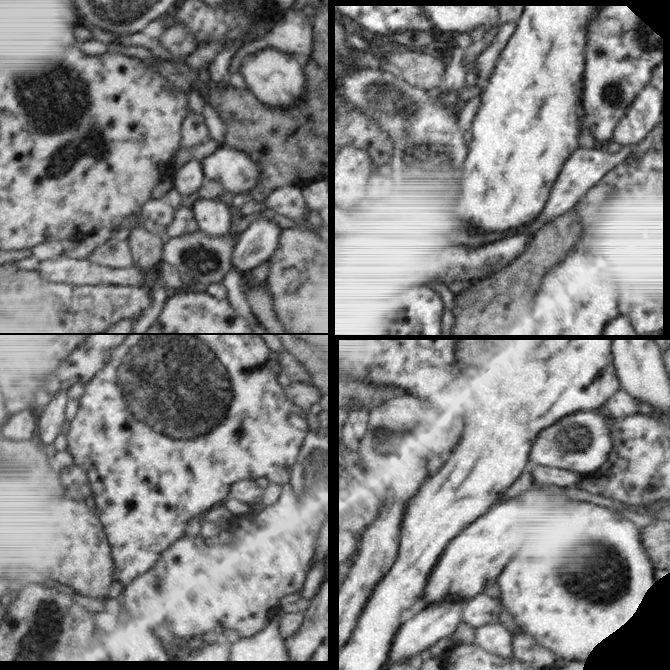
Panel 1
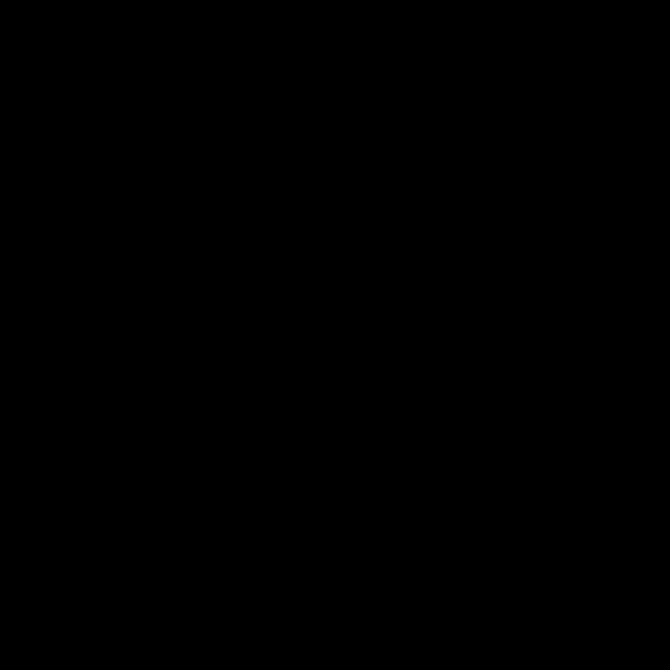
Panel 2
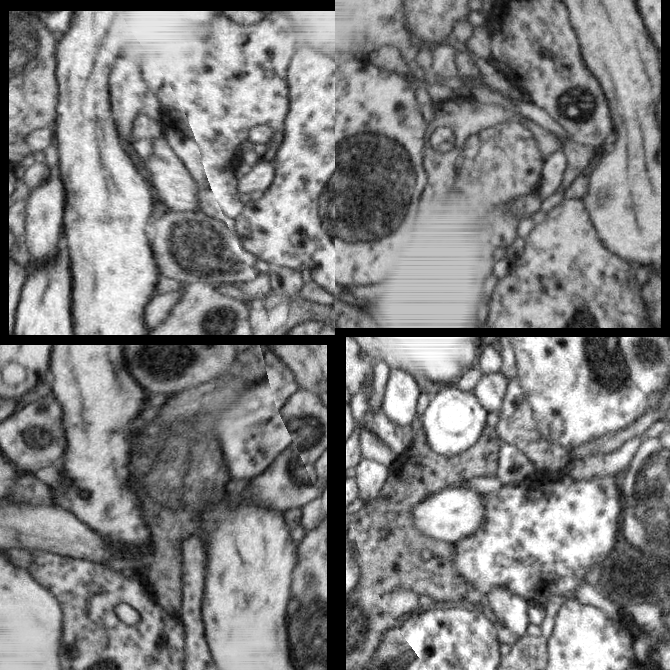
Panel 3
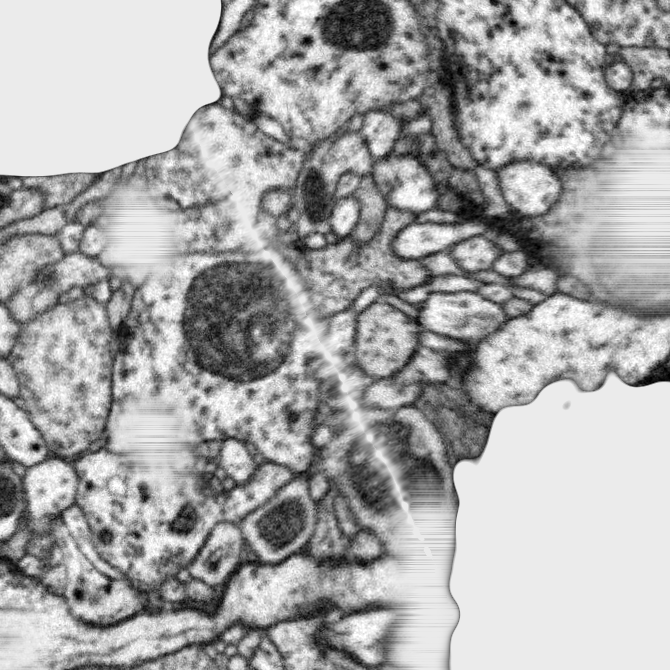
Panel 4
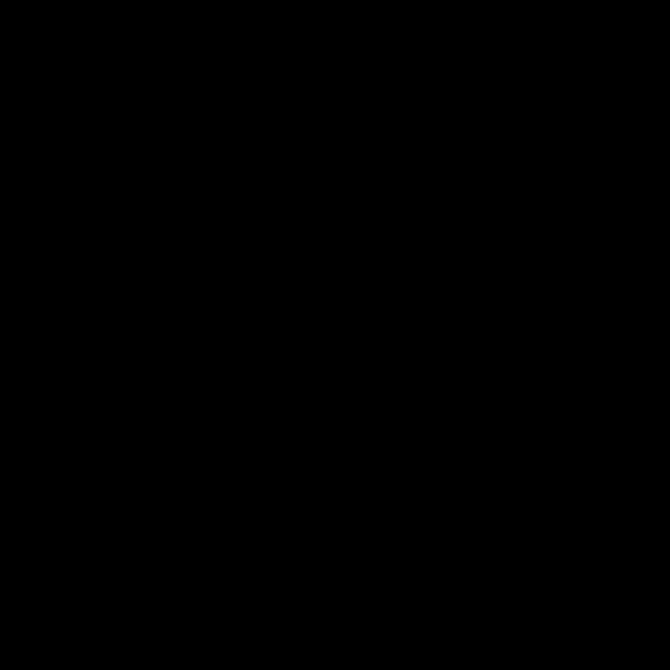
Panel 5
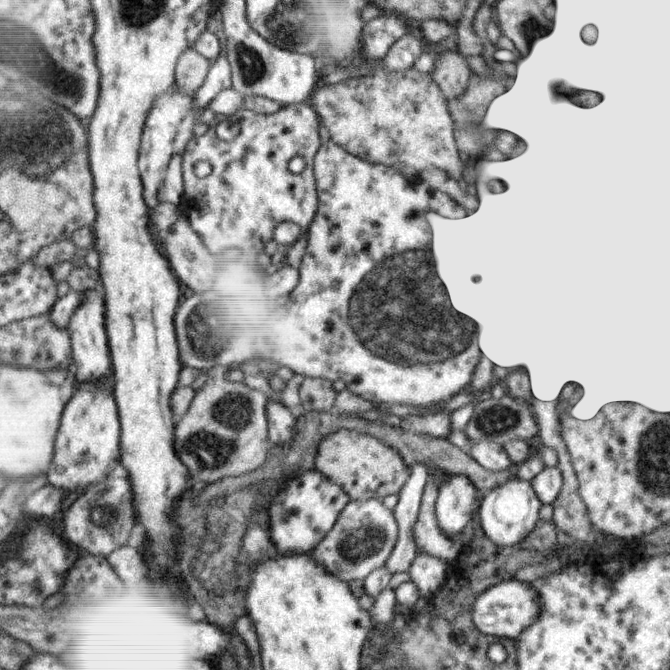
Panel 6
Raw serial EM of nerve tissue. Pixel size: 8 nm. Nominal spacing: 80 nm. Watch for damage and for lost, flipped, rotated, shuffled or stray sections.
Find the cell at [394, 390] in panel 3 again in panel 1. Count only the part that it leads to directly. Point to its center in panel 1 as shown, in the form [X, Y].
[255, 246]

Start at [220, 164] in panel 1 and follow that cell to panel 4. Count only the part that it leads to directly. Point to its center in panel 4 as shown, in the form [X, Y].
[404, 185]

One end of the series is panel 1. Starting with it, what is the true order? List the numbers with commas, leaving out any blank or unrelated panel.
1, 3, 6, 4

